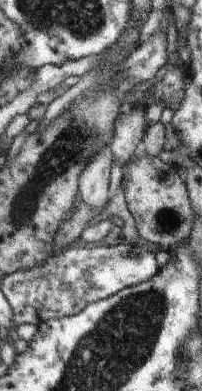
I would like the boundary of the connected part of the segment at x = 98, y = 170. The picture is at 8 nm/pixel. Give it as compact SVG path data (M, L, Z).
M109 145L100 149L96 157L80 173L77 202L84 201L92 209L105 209L109 202L109 185L113 167L112 151Z

